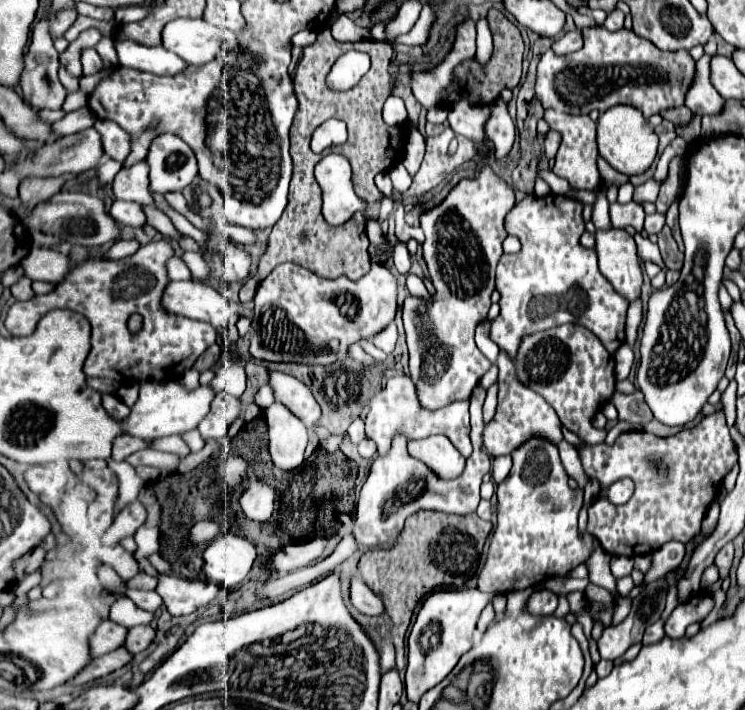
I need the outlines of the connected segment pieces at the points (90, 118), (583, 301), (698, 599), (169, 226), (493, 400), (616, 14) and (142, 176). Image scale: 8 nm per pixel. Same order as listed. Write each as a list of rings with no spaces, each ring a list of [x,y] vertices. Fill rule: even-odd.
[[[81,107],[81,109],[73,111],[73,113],[67,113],[61,121],[53,123],[53,131],[61,133],[61,135],[73,135],[73,133],[79,133],[83,129],[93,127],[95,119],[97,117],[89,107]]]
[[[527,195],[505,217],[507,233],[519,237],[523,247],[515,255],[503,255],[497,265],[497,291],[501,293],[501,313],[497,319],[491,321],[491,341],[495,341],[499,349],[505,351],[511,359],[517,357],[521,339],[525,335],[547,331],[549,327],[563,323],[577,323],[591,329],[595,335],[601,337],[603,345],[607,345],[609,353],[615,353],[625,343],[625,313],[629,301],[623,295],[617,295],[617,291],[613,291],[613,285],[601,275],[595,249],[581,247],[579,240],[585,231],[582,211],[583,205],[579,201],[563,195],[545,195],[539,199]]]
[[[699,593],[699,595],[691,597],[687,603],[681,603],[673,609],[669,619],[665,621],[665,635],[669,635],[671,639],[683,637],[685,629],[695,621],[705,619],[705,615],[709,615],[711,609],[713,609],[713,597],[711,595]]]
[[[143,207],[143,211],[147,215],[147,225],[155,227],[161,235],[165,235],[169,239],[183,239],[183,233],[177,231],[173,221],[163,211],[159,211],[157,207]]]
[[[497,385],[489,387],[487,391],[487,399],[485,399],[485,405],[483,405],[483,421],[489,423],[489,419],[493,419],[497,411]]]
[[[613,11],[613,13],[609,13],[607,15],[607,19],[605,19],[605,27],[609,29],[609,31],[617,31],[617,29],[621,29],[623,27],[623,13],[621,11]]]
[[[137,163],[131,169],[121,169],[113,181],[113,193],[117,199],[135,201],[139,205],[155,205],[149,191],[149,165]]]

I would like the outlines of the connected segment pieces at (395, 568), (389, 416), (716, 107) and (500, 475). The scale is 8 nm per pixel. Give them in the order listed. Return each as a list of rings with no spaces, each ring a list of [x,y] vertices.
[[[421,509],[405,521],[401,537],[389,551],[367,551],[359,561],[363,581],[385,601],[391,617],[391,637],[397,651],[397,669],[407,667],[405,633],[411,625],[413,611],[435,587],[463,587],[479,571],[485,541],[491,533],[491,521],[473,515],[447,515],[433,509]]]
[[[409,375],[391,377],[369,403],[365,431],[367,437],[377,443],[379,455],[389,453],[389,447],[397,435],[405,435],[407,441],[425,439],[429,435],[447,435],[459,453],[465,453],[469,449],[469,401],[453,401],[437,411],[431,411],[417,403],[417,387],[413,387],[413,379],[409,379]]]
[[[709,55],[697,61],[697,77],[685,97],[685,105],[695,115],[719,115],[725,109],[725,101],[709,81]]]
[[[511,455],[499,457],[499,469],[495,471],[495,481],[501,483],[509,475],[509,471],[511,471]]]

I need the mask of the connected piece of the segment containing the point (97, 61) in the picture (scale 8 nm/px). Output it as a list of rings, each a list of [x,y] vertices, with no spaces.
[[[89,47],[81,53],[81,63],[83,63],[83,75],[93,75],[99,69],[103,69],[99,53],[95,49],[89,49]]]

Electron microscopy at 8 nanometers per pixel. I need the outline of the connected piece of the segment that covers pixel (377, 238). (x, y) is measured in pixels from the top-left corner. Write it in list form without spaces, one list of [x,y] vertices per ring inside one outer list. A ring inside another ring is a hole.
[[[369,221],[369,223],[367,223],[367,237],[369,237],[369,241],[373,241],[373,243],[383,243],[383,241],[385,241],[383,231],[381,231],[381,225],[379,225],[377,221]]]

